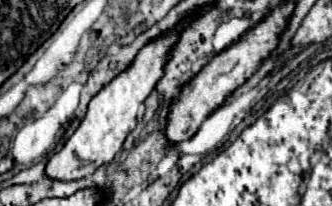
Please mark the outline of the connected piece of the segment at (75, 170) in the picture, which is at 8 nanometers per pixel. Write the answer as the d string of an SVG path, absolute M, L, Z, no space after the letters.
M180 24L174 32L168 32L166 36L144 46L138 52L138 56L134 58L134 62L130 64L130 68L126 72L122 72L120 76L116 76L108 86L104 86L90 100L88 112L86 112L84 120L80 122L78 130L64 144L64 148L48 160L46 174L50 178L54 178L54 180L80 180L80 178L90 176L96 168L112 162L116 152L122 148L124 138L136 126L136 120L138 120L138 114L142 114L146 96L154 90L154 84L162 78L162 72L164 72L162 68L168 60L170 48L178 40L180 30L184 30L184 24Z

